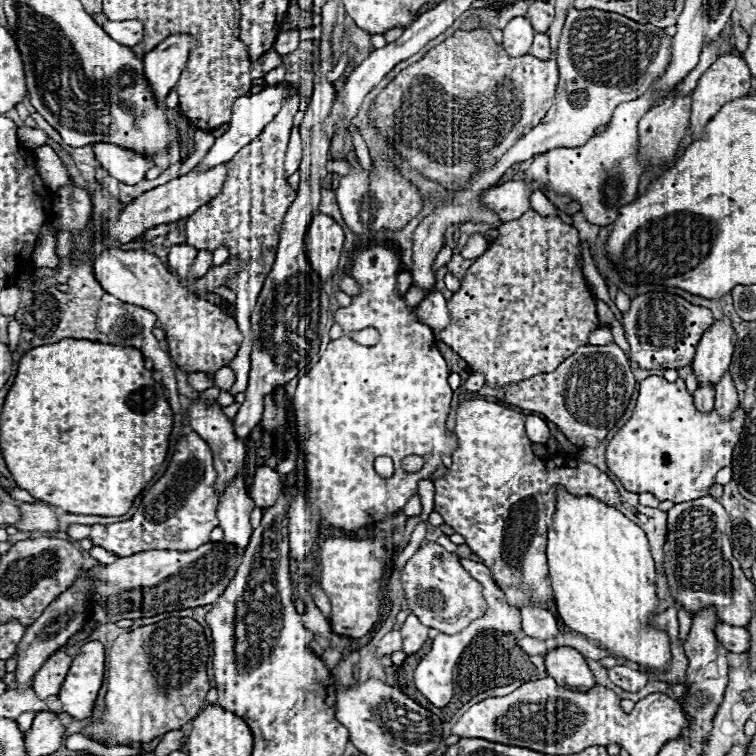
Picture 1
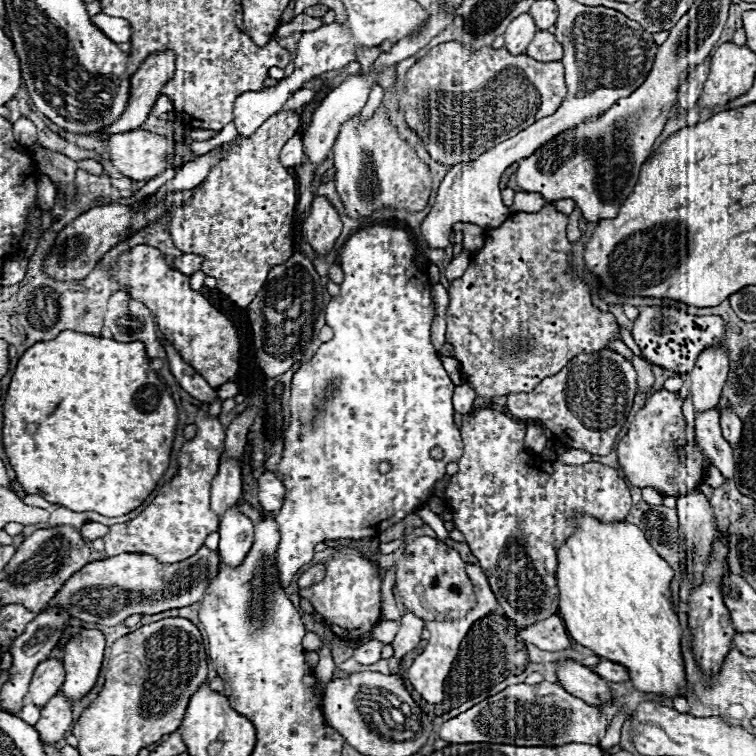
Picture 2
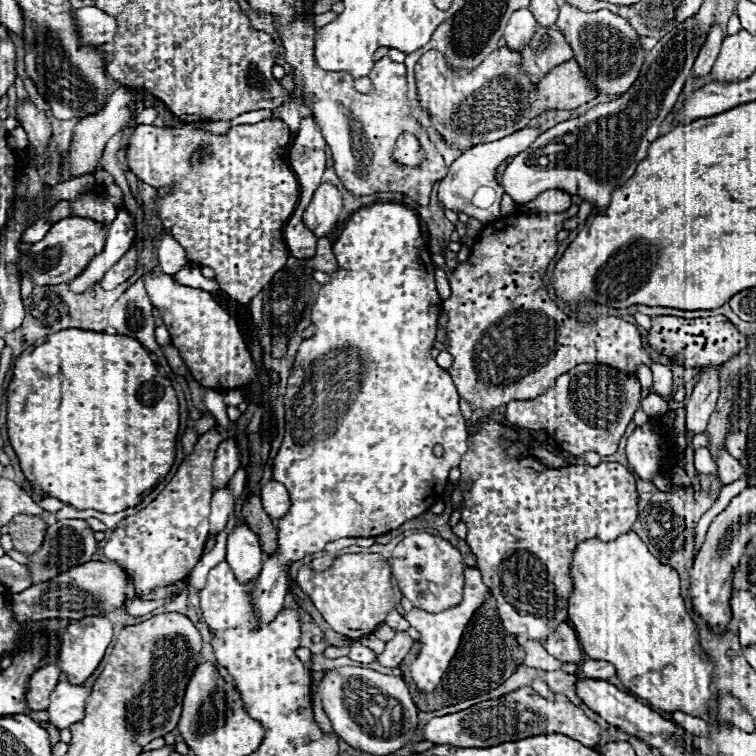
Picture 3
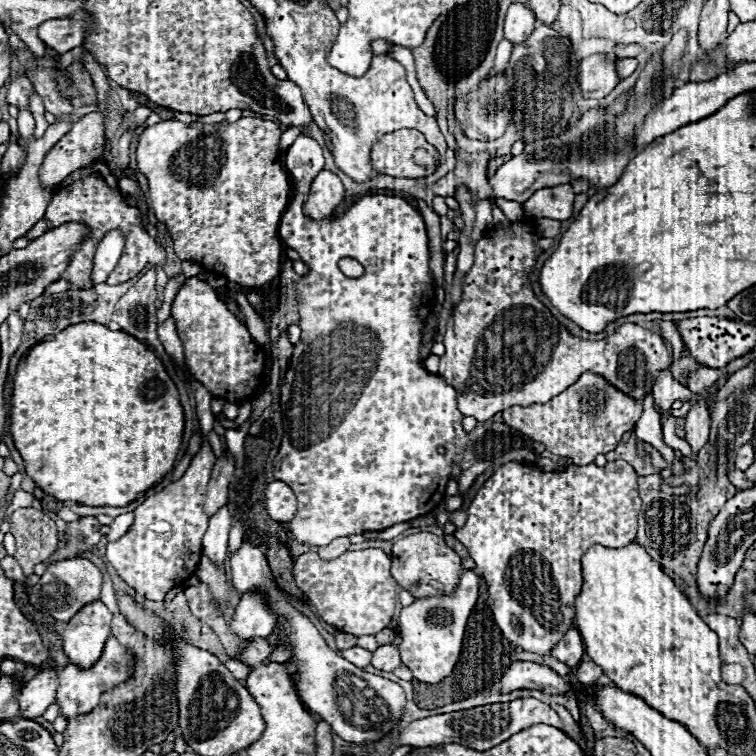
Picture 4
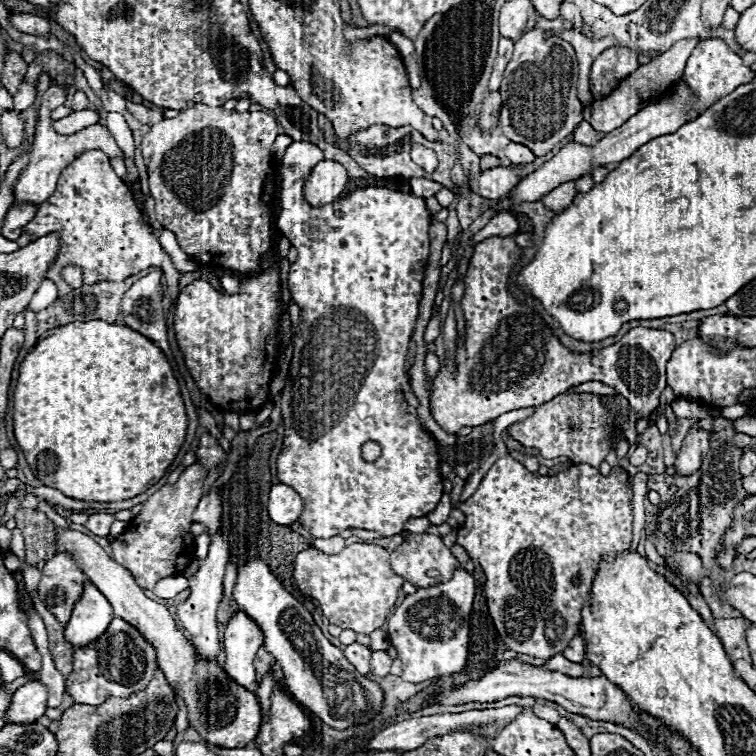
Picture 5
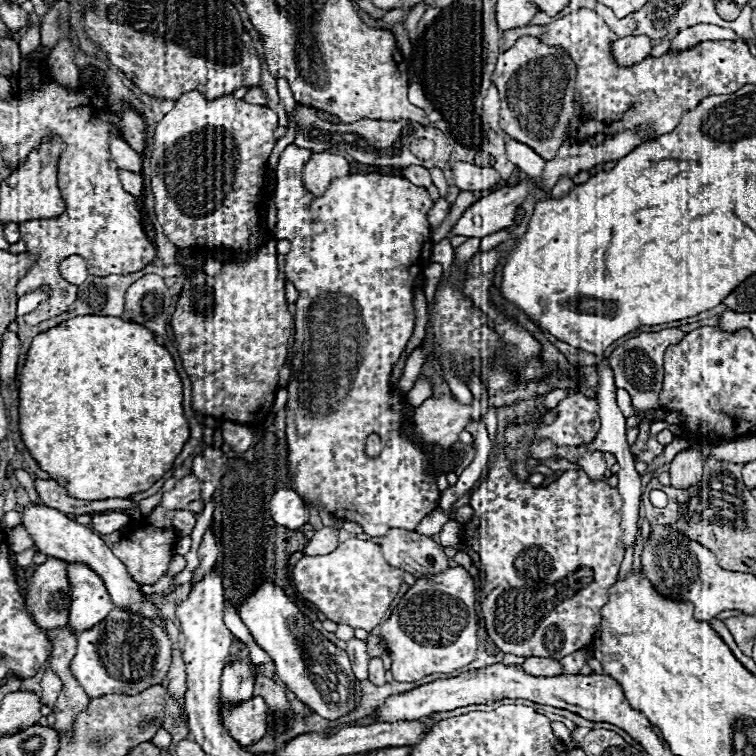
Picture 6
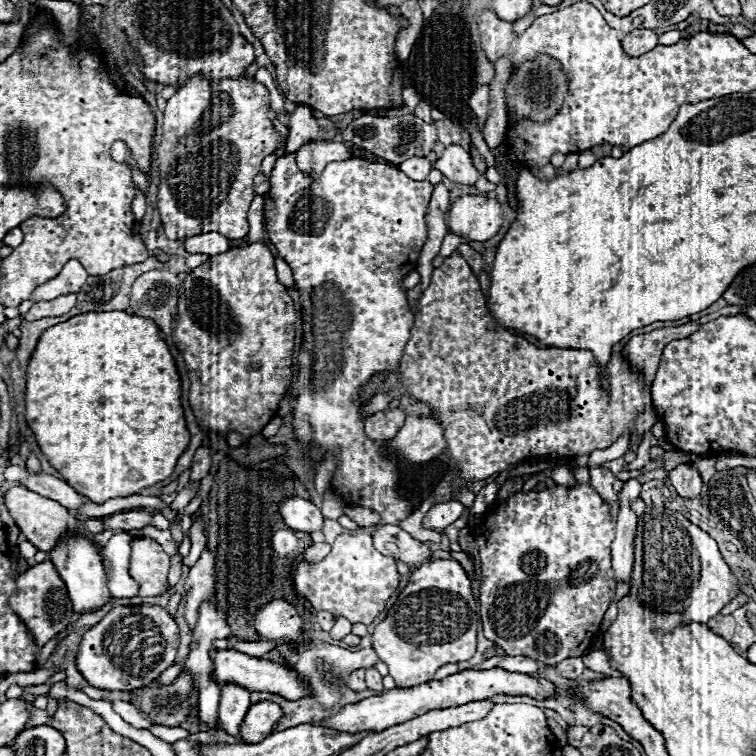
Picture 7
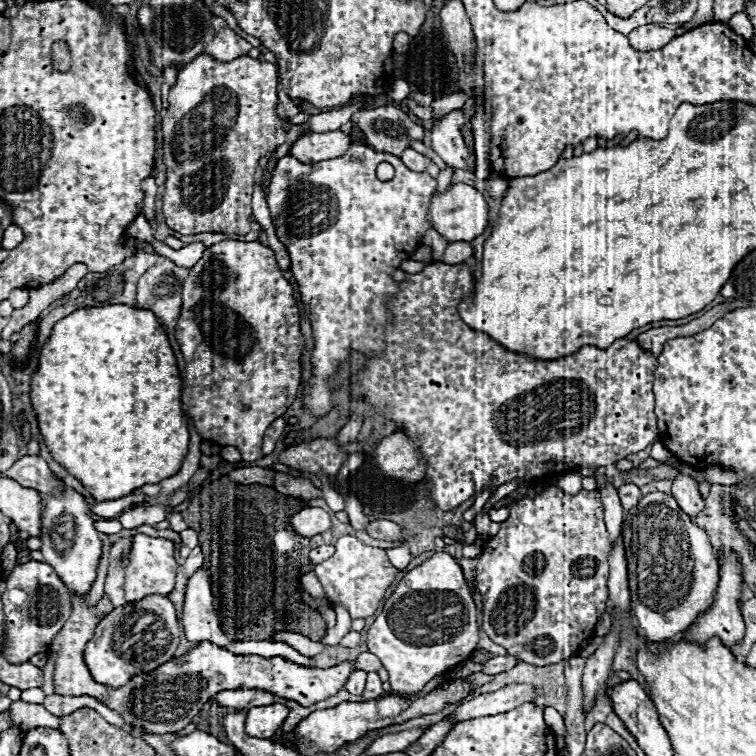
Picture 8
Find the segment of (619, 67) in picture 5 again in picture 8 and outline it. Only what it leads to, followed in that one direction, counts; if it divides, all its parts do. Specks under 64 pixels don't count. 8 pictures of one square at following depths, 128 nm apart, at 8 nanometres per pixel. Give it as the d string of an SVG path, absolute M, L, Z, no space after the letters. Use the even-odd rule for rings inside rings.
M648 24L648 26L640 26L640 28L632 30L628 34L628 40L630 40L632 48L648 52L648 50L660 50L660 46L666 46L674 36L676 34L670 28Z

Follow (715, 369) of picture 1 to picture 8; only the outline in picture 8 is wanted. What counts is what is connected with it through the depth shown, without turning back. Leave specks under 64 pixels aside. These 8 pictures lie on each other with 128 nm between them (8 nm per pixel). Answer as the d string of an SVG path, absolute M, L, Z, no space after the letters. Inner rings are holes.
M680 474L672 484L672 498L678 502L678 506L690 516L696 518L700 510L704 508L704 500L698 492L698 482L692 480L686 474Z

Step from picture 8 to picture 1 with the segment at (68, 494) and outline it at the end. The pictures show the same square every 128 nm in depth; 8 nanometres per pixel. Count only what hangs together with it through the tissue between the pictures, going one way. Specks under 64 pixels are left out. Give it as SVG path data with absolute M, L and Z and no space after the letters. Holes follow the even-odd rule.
M90 640L80 646L78 656L74 656L70 672L60 688L62 710L78 720L92 714L96 694L102 686L104 676L104 644Z

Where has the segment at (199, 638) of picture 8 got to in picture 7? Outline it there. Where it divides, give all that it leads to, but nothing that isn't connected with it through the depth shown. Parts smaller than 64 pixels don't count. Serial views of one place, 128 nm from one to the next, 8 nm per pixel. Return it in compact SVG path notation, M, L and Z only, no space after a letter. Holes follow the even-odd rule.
M204 550L200 560L190 568L184 588L186 588L184 618L188 622L188 628L194 630L200 606L208 602L208 598L212 598L214 594L214 554L210 550ZM256 640L256 642L236 642L234 644L234 650L238 652L244 652L244 654L250 654L250 656L262 656L270 650L276 648L276 642L272 640Z

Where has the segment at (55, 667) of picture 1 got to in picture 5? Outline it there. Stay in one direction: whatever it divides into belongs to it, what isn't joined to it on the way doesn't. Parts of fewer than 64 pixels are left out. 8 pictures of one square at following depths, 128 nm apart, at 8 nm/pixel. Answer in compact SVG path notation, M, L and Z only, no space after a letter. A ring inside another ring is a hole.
M28 682L20 686L12 694L12 702L4 714L6 724L16 722L18 726L24 726L28 722L36 722L40 716L44 716L48 704L48 690L40 682Z

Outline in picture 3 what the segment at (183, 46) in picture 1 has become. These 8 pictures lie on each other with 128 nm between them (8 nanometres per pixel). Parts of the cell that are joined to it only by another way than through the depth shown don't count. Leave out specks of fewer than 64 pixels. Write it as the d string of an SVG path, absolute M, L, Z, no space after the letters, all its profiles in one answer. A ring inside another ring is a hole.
M120 88L112 94L112 98L108 98L108 102L104 104L104 110L96 112L96 114L90 114L88 118L82 118L76 128L74 128L74 134L72 134L72 144L70 148L66 150L64 158L58 162L58 172L60 174L68 174L68 176L82 176L82 174L88 174L88 172L94 172L100 156L102 156L102 150L104 150L104 144L110 140L110 136L114 136L118 130L126 128L128 126L128 120L132 116L132 90L130 88Z

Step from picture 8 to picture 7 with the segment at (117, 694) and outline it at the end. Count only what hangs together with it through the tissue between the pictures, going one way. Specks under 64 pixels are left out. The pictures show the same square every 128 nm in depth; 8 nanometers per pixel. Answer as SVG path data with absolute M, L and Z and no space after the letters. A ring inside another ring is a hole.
M214 648L212 650L212 668L214 668L212 678L218 684L238 684L238 686L244 686L250 692L272 692L272 694L284 696L286 700L300 700L300 698L312 696L312 690L308 690L308 686L304 686L304 682L296 674L296 670L288 670L280 662L248 656L248 654L236 652L236 650ZM182 670L182 674L166 686L154 680L152 684L136 688L132 692L134 696L130 704L134 704L152 722L172 728L186 722L190 712L196 708L198 698L194 678L186 670Z

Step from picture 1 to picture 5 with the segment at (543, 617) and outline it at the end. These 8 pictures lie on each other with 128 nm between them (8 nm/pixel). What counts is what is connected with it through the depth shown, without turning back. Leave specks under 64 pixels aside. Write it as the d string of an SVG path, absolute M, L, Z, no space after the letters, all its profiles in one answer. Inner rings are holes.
M576 636L574 640L570 640L568 648L562 652L570 662L576 662L576 664L582 664L584 658L586 658L586 646L584 646L584 640L582 636Z

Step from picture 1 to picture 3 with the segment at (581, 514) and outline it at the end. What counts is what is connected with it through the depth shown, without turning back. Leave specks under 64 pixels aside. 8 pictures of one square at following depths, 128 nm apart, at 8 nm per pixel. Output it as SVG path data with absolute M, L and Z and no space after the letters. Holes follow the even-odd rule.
M622 534L614 542L600 542L598 538L584 540L574 550L572 560L574 590L568 598L568 622L574 624L576 636L584 652L592 660L610 662L616 668L620 682L638 698L648 700L664 712L684 712L702 720L710 720L710 702L718 702L712 690L714 662L700 646L700 630L688 614L680 596L678 574L656 560L638 534Z

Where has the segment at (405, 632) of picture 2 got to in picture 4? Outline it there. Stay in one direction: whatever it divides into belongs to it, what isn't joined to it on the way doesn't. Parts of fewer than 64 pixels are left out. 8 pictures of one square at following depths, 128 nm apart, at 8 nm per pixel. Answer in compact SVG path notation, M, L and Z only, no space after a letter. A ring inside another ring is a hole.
M378 648L374 652L374 658L372 658L372 666L376 670L384 670L384 672L392 672L396 666L400 666L400 654L396 648Z

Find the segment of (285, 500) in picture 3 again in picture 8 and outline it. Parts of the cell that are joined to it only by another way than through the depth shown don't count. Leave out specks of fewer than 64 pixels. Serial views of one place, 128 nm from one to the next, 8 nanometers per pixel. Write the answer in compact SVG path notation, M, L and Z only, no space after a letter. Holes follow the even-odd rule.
M308 506L292 516L292 526L300 536L312 538L322 532L328 532L332 528L332 520L330 520L330 514L324 512L322 508Z

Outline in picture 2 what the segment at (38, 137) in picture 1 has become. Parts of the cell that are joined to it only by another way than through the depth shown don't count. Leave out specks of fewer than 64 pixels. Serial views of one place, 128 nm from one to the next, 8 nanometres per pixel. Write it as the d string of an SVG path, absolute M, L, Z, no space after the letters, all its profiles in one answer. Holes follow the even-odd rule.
M18 118L12 124L12 128L14 128L14 138L22 146L32 146L36 142L36 126L28 118Z

